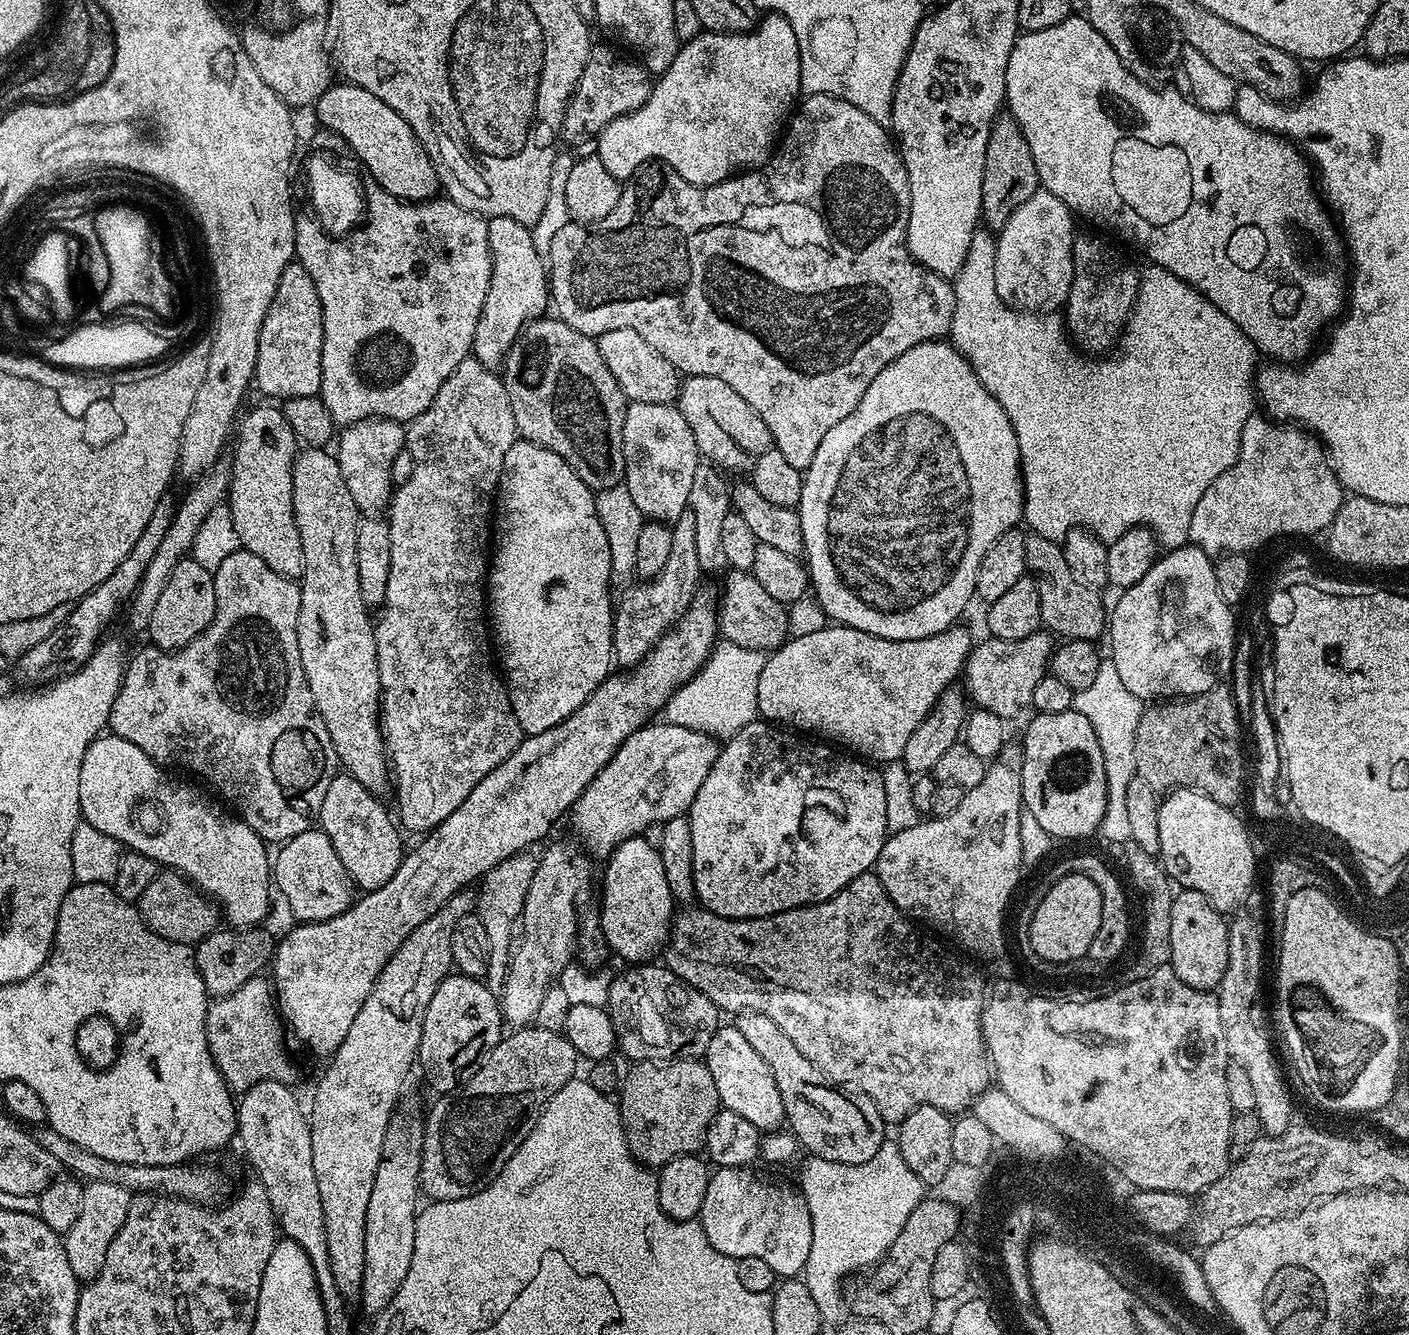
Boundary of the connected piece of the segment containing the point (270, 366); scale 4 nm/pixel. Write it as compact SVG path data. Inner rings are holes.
M300 263L288 264L286 270L282 270L282 278L278 278L278 290L274 290L270 310L266 310L262 332L258 334L255 387L273 396L268 398L276 402L317 395L322 382L323 341L322 302L314 278L306 274Z

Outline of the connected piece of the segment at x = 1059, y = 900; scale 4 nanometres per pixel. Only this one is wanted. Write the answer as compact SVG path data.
M1075 872L1054 882L1046 896L1038 903L1029 923L1031 955L1051 963L1070 963L1071 960L1087 957L1102 922L1102 894L1090 878Z

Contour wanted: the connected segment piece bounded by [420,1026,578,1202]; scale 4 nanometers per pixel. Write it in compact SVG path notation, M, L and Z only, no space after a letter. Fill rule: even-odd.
M520 1026L512 1032L500 1039L493 1048L491 1048L487 1056L481 1059L476 1073L471 1076L465 1084L452 1092L443 1093L432 1104L432 1109L426 1112L424 1121L424 1145L420 1151L420 1187L423 1195L429 1201L437 1200L457 1200L458 1198L466 1198L472 1196L475 1192L481 1192L487 1184L495 1177L497 1172L501 1172L505 1162L514 1154L514 1150L518 1150L518 1146L526 1138L526 1134L530 1134L530 1130L534 1126L534 1122L540 1117L540 1112L544 1109L544 1104L552 1097L562 1086L566 1086L568 1080L573 1079L577 1075L576 1063L578 1057L574 1046L570 1046L570 1042L555 1028L542 1028L539 1026Z

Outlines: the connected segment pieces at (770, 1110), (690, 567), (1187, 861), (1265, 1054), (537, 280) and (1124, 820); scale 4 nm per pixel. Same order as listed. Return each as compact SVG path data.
M734 1026L716 1029L702 1059L708 1065L710 1078L714 1078L714 1090L718 1090L723 1108L734 1110L734 1114L746 1118L746 1122L752 1123L762 1134L777 1131L785 1123L782 1094L778 1094L770 1066L766 1066L765 1060L755 1052L754 1046L750 1046L750 1042L746 1042L746 1038L742 1038L742 1034Z
M689 510L679 516L674 521L672 528L672 545L670 546L670 559L666 562L666 566L662 566L662 570L653 580L645 580L636 582L627 589L628 592L624 597L619 597L618 603L614 608L612 617L612 655L617 665L621 664L621 669L631 670L636 665L642 663L646 658L646 654L663 636L667 636L672 625L675 624L677 618L688 609L688 605L692 603L692 597L698 591L696 583L700 580L702 569L698 562L698 548L694 543L694 514Z
M1194 788L1171 789L1161 799L1158 810L1158 859L1164 873L1181 889L1198 890L1198 894L1205 896L1222 914L1235 913L1235 908L1247 898L1248 891L1256 880L1256 864L1258 865L1258 852L1253 837L1252 840L1248 837L1247 826L1232 812L1235 811L1229 805L1214 802L1214 798L1205 792L1197 792Z
M1239 916L1228 925L1228 965L1226 974L1222 974L1220 987L1215 989L1218 1014L1222 1014L1229 1057L1246 1066L1261 1129L1269 1136L1278 1136L1293 1123L1292 1096L1288 1093L1284 1072L1276 1061L1276 1052L1267 1034L1256 1025L1256 999L1260 996L1260 971L1264 968L1264 940L1260 937L1259 926L1250 917Z
M494 216L488 220L488 245L492 255L492 273L490 274L490 290L486 290L486 302L482 306L482 314L478 318L478 326L474 330L474 342L471 355L488 368L496 370L503 365L504 356L510 350L518 334L531 320L539 320L550 308L550 272L546 260L534 248L532 229L522 222L514 222L514 218Z
M1101 662L1098 675L1086 690L1078 690L1072 698L1072 707L1082 714L1094 726L1098 734L1098 746L1102 746L1102 758L1105 766L1105 814L1100 823L1099 835L1105 836L1112 844L1127 845L1131 841L1130 821L1126 807L1126 790L1136 775L1134 762L1134 738L1138 734L1138 722L1146 707L1145 701L1139 700L1122 683L1118 675L1118 666L1110 662Z

